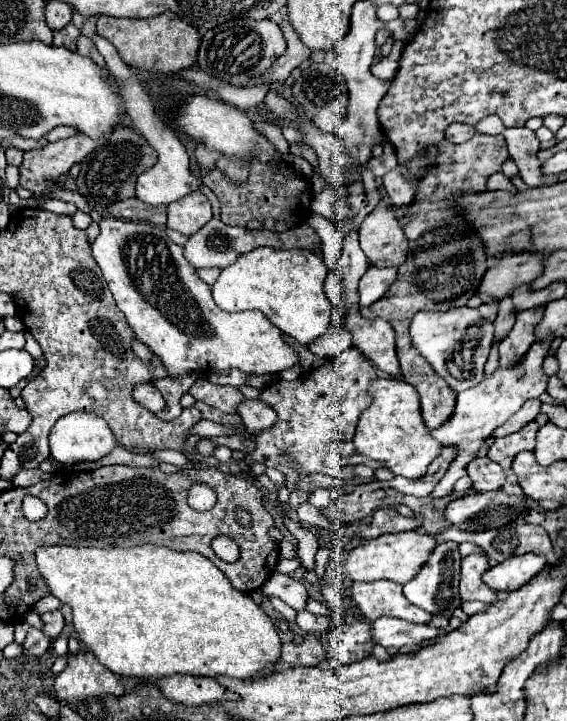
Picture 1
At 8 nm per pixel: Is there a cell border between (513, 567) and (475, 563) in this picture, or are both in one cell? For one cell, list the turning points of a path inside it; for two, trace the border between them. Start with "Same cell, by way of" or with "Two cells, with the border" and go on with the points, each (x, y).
Two cells, with the border (491, 568), (482, 576), (482, 580), (488, 586), (490, 586), (490, 588), (497, 590), (497, 593), (499, 595)

